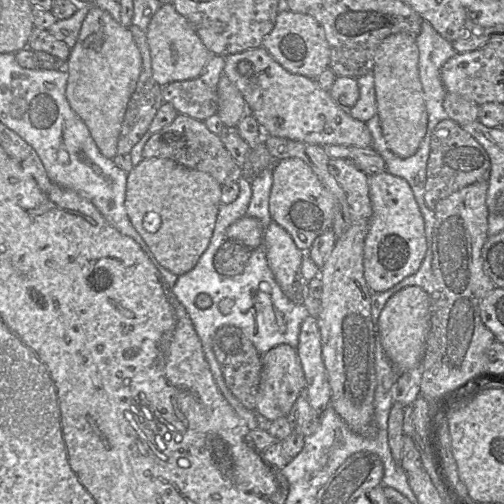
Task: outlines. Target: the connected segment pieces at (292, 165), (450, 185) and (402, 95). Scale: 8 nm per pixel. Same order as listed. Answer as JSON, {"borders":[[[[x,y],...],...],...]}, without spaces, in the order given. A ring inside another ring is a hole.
{"borders":[[[[299,158],[283,159],[273,166],[269,212],[272,221],[290,234],[297,248],[307,252],[319,235],[332,228],[333,198],[304,161]]],[[[440,121],[430,137],[427,161],[425,203],[434,211],[437,203],[451,194],[478,182],[488,182],[491,173],[489,156],[483,146],[457,122]]],[[[405,32],[386,37],[374,56],[373,74],[377,114],[389,149],[400,158],[413,156],[423,140],[428,123],[424,92],[419,75],[419,49],[416,37]]]]}

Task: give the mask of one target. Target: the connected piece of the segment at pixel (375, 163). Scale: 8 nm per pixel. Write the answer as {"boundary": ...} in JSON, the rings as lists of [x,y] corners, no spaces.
{"boundary":[[[329,145],[325,150],[330,158],[348,160],[368,176],[387,171],[384,159],[373,147]]]}

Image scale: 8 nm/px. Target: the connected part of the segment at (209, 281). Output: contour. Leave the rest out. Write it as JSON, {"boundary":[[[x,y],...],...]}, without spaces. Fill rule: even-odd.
{"boundary":[[[242,176],[238,183],[240,189],[238,198],[230,204],[221,203],[220,205],[215,229],[207,249],[201,255],[198,263],[192,270],[178,276],[176,283],[172,288],[174,296],[186,309],[201,340],[203,351],[210,366],[211,372],[213,372],[213,367],[205,351],[211,351],[211,348],[213,348],[212,341],[214,335],[221,327],[233,326],[239,328],[254,344],[257,351],[261,355],[264,355],[272,348],[280,344],[288,344],[293,348],[297,348],[301,325],[306,316],[310,316],[306,313],[302,305],[291,301],[281,290],[268,265],[266,252],[263,245],[256,249],[248,249],[242,244],[227,238],[227,228],[235,223],[238,219],[246,215],[252,197],[251,180]],[[200,294],[207,294],[212,300],[212,304],[207,309],[200,309],[196,305],[196,298]],[[224,299],[232,299],[234,301],[234,306],[228,314],[224,314],[220,310],[220,303]]]}

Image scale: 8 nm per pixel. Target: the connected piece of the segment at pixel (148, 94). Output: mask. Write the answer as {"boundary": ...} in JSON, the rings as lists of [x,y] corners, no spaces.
{"boundary":[[[130,25],[136,45],[142,57],[142,68],[122,122],[118,139],[117,155],[129,154],[132,148],[148,131],[159,108],[164,103],[162,87],[155,81],[152,72],[150,48],[146,32]]]}

